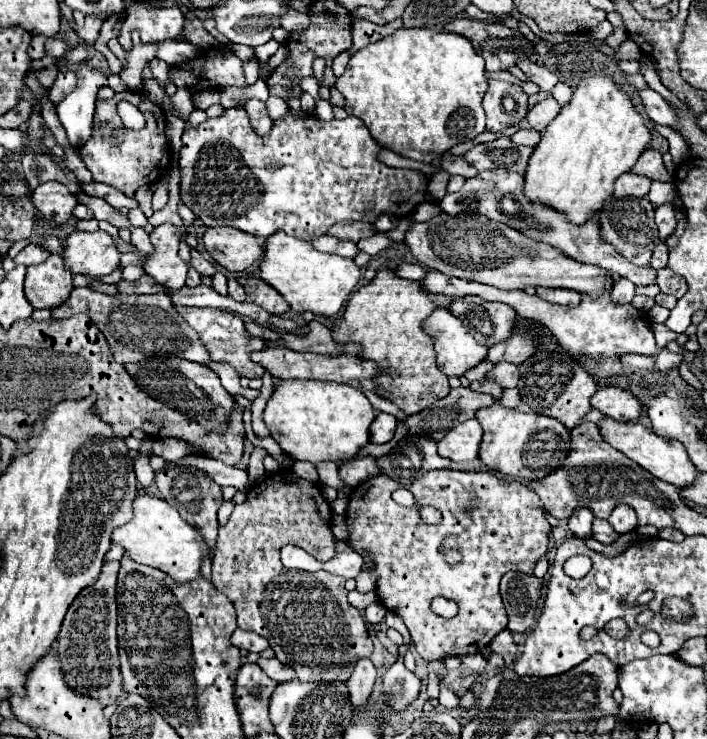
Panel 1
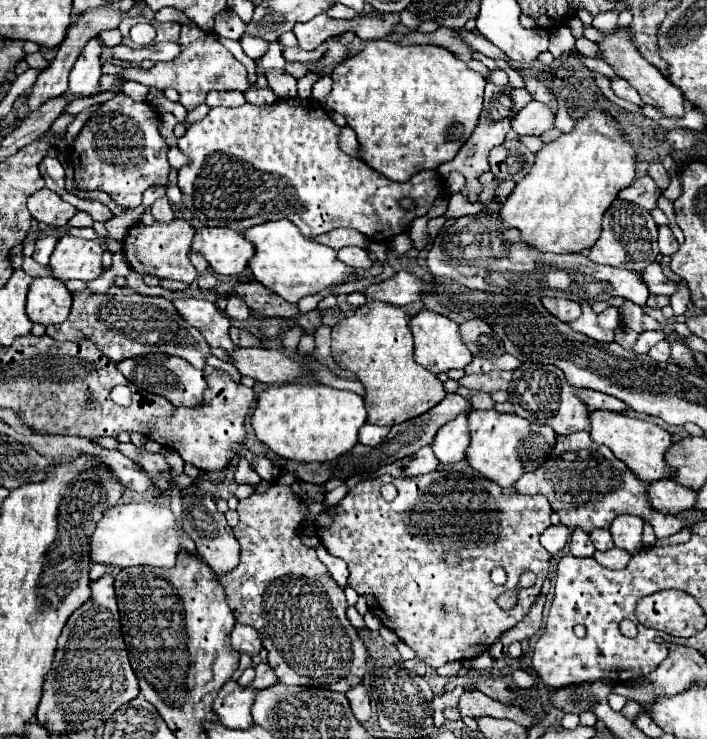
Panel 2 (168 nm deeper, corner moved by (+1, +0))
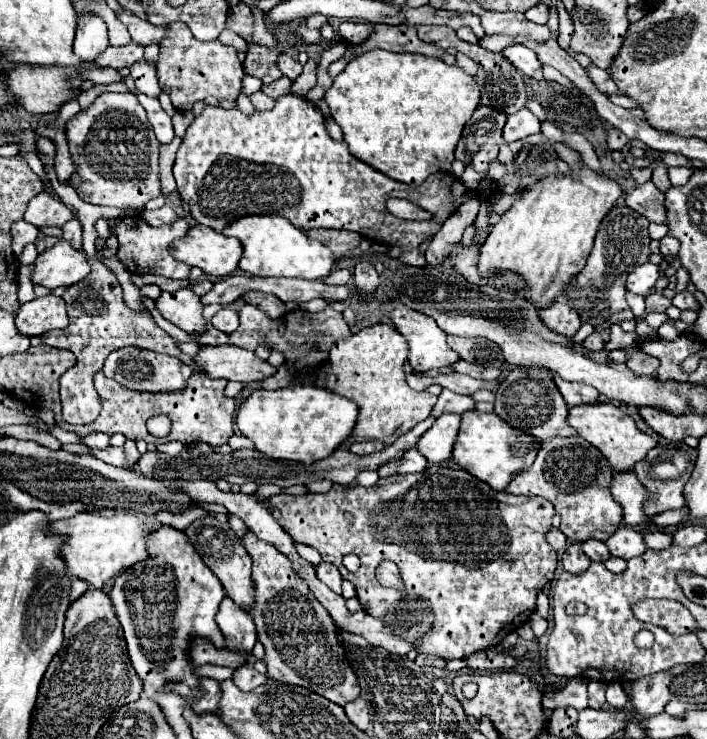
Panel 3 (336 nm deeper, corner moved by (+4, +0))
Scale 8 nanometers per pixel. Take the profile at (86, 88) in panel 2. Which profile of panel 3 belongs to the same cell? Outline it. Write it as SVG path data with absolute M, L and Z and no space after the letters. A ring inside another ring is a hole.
M81 13L75 35L75 47L73 47L75 55L91 61L107 47L109 47L109 37L105 21L99 19L95 13Z

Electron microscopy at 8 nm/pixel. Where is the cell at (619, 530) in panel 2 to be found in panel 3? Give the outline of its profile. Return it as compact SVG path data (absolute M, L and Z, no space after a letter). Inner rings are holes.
M621 525L619 531L615 531L605 543L613 557L621 557L625 561L629 561L637 555L643 555L647 549L647 545L643 541L643 533L631 529L631 527L625 527L625 525Z

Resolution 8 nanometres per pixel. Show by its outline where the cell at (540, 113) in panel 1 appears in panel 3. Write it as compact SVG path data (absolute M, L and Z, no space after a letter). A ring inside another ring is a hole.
M523 107L521 111L507 117L507 123L503 127L503 139L505 141L519 141L519 139L535 135L539 131L541 131L539 119L527 107Z

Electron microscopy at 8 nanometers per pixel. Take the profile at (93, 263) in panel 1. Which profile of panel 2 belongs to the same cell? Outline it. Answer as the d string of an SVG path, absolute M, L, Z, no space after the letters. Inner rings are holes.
M64 235L50 257L50 269L60 281L90 281L100 277L104 271L102 255L104 249L96 241Z

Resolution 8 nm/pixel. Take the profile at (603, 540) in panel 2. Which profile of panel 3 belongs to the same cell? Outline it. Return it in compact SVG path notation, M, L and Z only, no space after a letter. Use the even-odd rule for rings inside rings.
M595 539L585 541L585 543L581 545L581 549L583 549L583 553L585 553L591 561L597 561L597 563L605 563L605 561L611 557L611 553L607 551L607 545L605 545L603 541L595 541Z

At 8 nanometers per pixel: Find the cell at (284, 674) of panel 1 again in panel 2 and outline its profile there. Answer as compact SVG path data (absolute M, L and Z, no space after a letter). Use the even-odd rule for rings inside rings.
M258 663L258 665L256 665L256 679L252 681L252 687L256 687L256 689L266 689L266 687L270 687L270 685L274 685L274 683L278 683L278 677L274 675L272 667L270 667L268 663Z

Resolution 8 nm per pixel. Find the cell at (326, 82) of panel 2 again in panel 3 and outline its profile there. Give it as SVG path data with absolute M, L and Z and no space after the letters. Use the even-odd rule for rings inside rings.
M375 25L375 31L361 43L361 45L349 45L343 39L337 39L337 43L345 43L347 51L341 59L333 61L329 65L329 75L337 77L345 65L353 59L359 57L371 49L385 49L385 51L393 51L393 53L419 53L419 55L427 55L427 57L441 57L445 51L431 45L431 43L423 43L417 37L416 28L410 27L403 30L401 27L389 27L389 25Z

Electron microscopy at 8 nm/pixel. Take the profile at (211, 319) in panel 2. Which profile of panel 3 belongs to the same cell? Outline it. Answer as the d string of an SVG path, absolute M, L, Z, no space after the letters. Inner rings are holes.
M177 289L173 293L161 291L159 299L155 301L155 307L167 321L187 333L203 333L207 327L201 315L201 299L191 289Z

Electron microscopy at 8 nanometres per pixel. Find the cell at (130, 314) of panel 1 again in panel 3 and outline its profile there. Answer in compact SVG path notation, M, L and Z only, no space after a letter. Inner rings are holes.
M87 257L87 261L91 265L89 275L81 283L67 287L63 293L69 313L69 325L63 331L51 331L45 337L41 337L43 345L55 349L67 349L77 357L77 365L61 377L63 417L67 423L73 425L91 423L99 415L101 407L99 407L99 395L93 387L93 375L101 371L103 361L111 351L117 351L119 347L127 347L127 345L137 345L173 357L181 355L179 347L175 345L175 339L169 337L163 329L159 329L151 315L147 313L139 315L125 305L121 285L117 277L109 271L109 267L97 257Z

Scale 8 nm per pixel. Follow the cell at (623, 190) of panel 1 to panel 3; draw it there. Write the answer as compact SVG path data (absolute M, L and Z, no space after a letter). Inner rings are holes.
M651 181L635 187L635 191L627 195L625 203L627 203L627 207L631 207L639 215L643 215L647 221L665 223L665 217L667 217L665 195Z

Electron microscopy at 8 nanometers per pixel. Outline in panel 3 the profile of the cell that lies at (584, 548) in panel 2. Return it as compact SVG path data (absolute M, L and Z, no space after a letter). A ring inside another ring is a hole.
M571 543L565 553L561 555L561 563L563 563L563 569L571 575L581 575L583 571L587 571L587 567L591 565L591 561L583 555L581 551L581 545L579 543Z

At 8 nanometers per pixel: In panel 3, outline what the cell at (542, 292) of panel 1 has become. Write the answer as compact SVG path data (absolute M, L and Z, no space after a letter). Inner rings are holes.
M555 301L555 305L547 307L547 309L541 309L539 311L539 319L555 333L559 335L565 335L565 337L573 337L579 327L581 327L581 319L579 319L579 313L569 307L567 301Z

